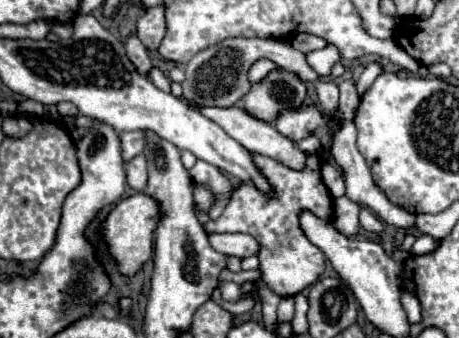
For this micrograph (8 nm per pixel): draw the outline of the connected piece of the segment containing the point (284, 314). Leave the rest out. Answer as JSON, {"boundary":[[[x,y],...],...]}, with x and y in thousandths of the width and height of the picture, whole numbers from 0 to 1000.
{"boundary":[[[623,876],[623,882],[614,882],[614,893],[606,905],[606,947],[632,953],[636,935],[641,935],[641,882]]]}

